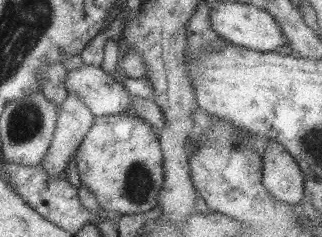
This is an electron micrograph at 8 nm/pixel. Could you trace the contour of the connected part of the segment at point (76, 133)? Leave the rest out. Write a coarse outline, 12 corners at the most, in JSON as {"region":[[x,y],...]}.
{"region":[[76,95],[60,105],[42,162],[51,179],[65,171],[95,116]]}

